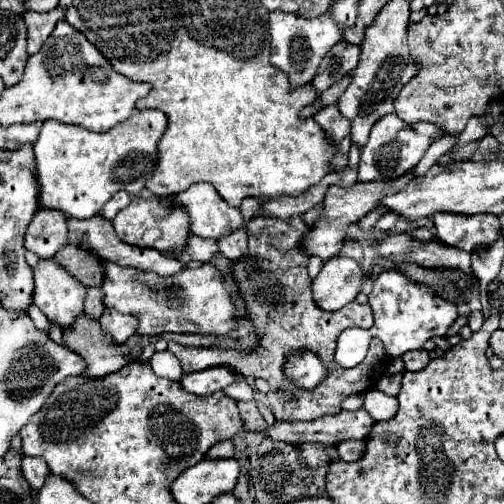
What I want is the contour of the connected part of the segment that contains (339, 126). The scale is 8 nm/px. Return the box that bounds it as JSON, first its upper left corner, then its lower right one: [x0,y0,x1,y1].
[313,105,349,143]

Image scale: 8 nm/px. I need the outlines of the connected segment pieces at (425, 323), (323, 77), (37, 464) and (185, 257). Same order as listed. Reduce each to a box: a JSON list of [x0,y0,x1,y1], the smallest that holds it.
[[369,269,459,357],[313,41,359,93],[21,455,51,491],[179,235,219,265]]

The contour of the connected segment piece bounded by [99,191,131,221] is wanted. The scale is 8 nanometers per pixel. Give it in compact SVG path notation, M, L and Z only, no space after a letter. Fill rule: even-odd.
M119 191L119 193L115 193L115 195L103 205L103 209L99 211L99 215L101 215L103 219L113 221L113 217L115 217L121 209L125 209L125 207L129 205L129 201L131 201L131 195L129 195L127 191Z

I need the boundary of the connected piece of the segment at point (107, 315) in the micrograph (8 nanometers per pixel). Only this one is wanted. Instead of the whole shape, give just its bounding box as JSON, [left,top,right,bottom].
[99,309,139,345]

